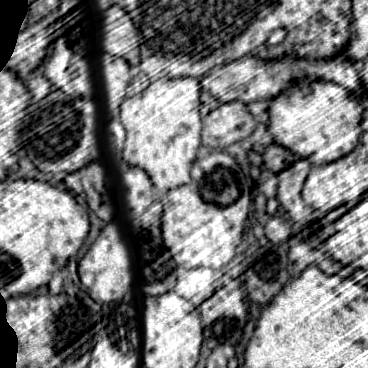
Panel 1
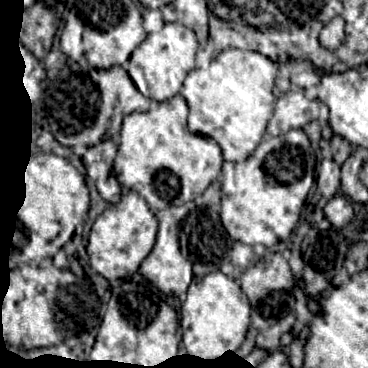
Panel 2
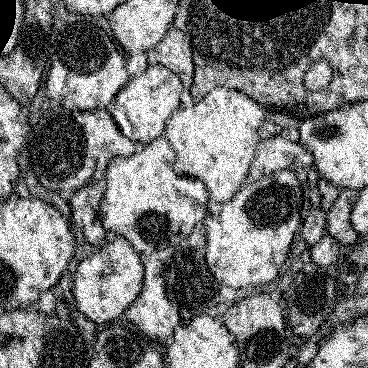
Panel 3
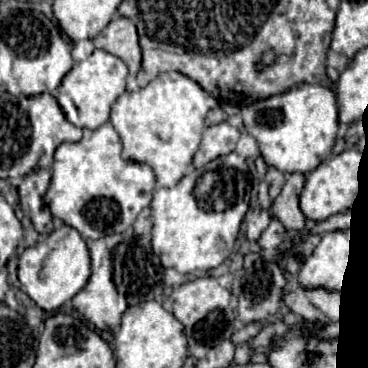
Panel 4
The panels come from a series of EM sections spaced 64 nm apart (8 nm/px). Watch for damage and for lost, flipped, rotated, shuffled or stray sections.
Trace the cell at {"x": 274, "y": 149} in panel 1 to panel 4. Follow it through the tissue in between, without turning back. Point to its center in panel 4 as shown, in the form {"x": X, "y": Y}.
{"x": 276, "y": 181}

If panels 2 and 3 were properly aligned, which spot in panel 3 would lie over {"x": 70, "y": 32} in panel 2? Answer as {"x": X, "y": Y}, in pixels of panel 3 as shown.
{"x": 54, "y": 75}

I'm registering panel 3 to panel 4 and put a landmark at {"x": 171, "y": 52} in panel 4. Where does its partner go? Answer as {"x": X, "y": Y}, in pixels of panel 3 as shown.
{"x": 226, "y": 67}

